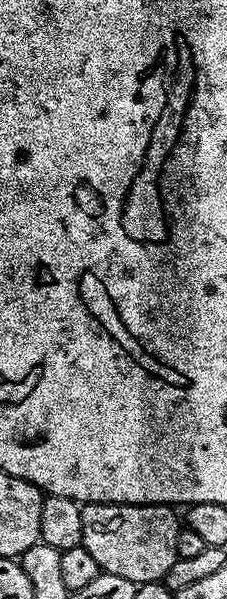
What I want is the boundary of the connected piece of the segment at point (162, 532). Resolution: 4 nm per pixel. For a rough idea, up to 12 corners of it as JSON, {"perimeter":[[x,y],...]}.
{"perimeter":[[169,504],[82,505],[102,572],[161,582],[177,559]]}

